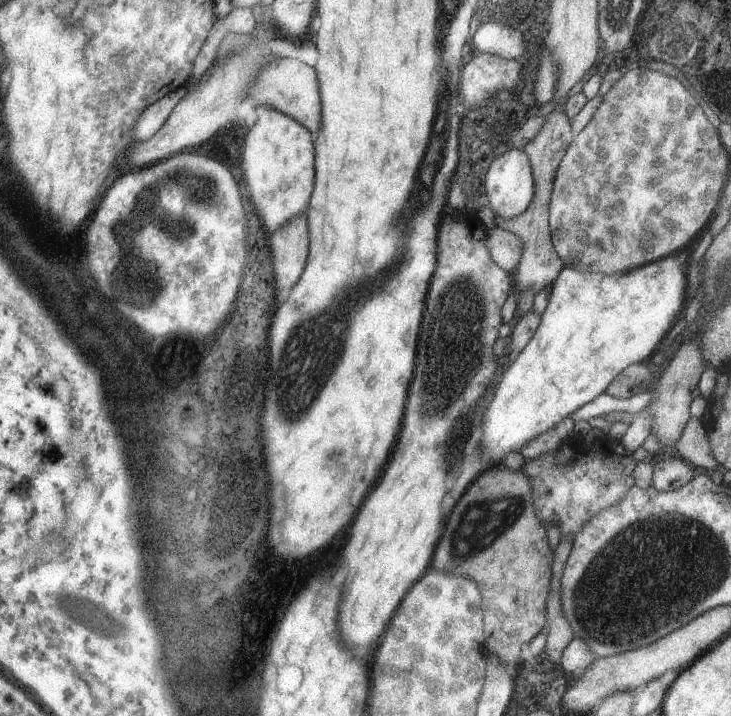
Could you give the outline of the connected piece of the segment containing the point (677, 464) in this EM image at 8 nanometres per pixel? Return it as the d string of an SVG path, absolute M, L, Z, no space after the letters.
M664 455L653 466L652 487L662 492L678 490L690 482L688 464L678 458L668 458Z

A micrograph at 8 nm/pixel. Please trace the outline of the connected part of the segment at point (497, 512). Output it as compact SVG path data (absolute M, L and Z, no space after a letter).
M504 464L484 467L465 489L448 515L448 532L436 547L434 569L460 572L480 580L483 608L487 613L488 652L518 667L520 650L546 624L546 598L550 590L552 558L546 528L532 500L531 480Z

